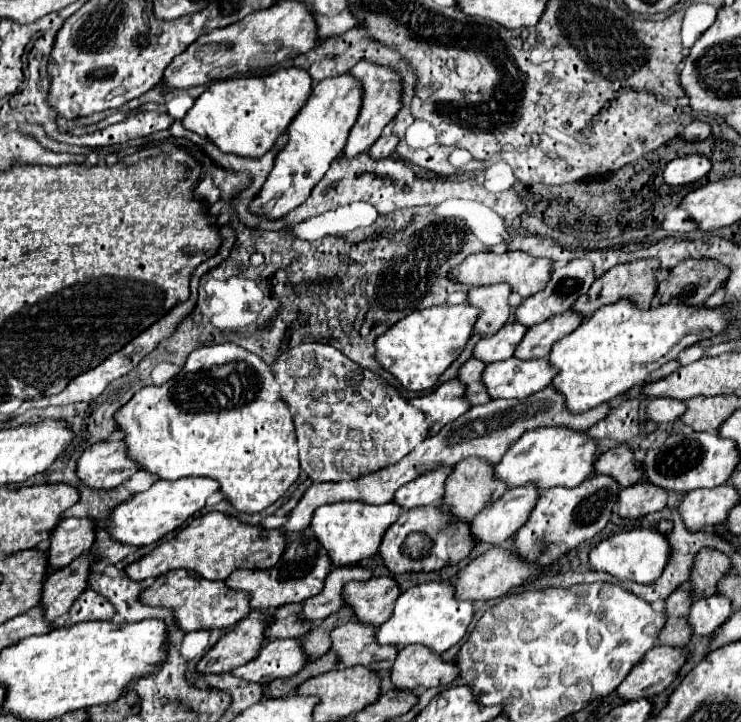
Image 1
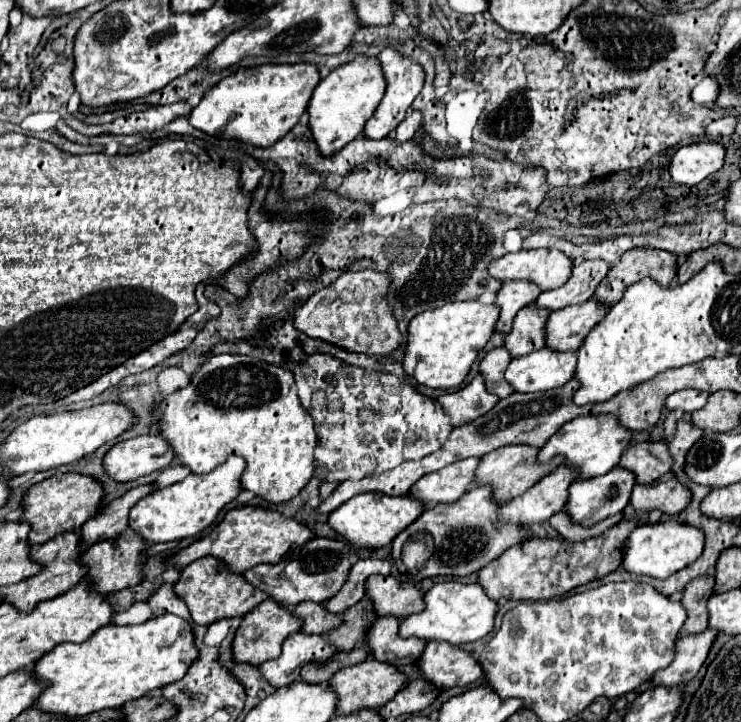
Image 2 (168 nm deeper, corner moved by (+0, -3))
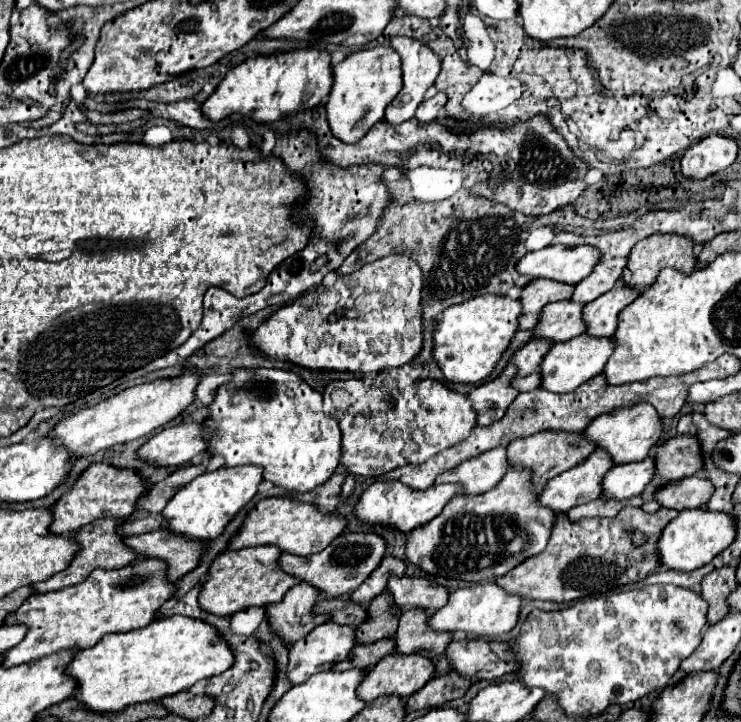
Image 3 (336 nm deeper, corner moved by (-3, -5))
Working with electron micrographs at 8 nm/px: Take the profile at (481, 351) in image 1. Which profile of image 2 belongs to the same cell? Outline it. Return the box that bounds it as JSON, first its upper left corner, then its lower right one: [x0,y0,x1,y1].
[505,302,551,356]

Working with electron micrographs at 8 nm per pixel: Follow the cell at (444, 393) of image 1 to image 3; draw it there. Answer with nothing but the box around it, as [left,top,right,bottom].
[466,366,518,426]

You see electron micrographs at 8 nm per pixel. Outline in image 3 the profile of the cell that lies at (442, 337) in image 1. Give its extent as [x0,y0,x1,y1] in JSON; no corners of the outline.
[432,296,520,384]

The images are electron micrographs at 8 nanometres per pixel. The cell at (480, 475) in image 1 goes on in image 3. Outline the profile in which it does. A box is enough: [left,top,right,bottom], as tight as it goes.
[508,432,594,486]

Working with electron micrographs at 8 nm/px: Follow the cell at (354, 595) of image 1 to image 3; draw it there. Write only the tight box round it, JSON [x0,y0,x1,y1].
[386,576,448,616]

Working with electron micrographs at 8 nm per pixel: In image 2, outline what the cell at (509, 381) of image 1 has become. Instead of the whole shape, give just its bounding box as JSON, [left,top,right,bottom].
[505,348,575,392]

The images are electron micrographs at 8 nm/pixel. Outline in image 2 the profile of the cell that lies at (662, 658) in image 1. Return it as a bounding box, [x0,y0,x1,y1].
[653,628,719,688]

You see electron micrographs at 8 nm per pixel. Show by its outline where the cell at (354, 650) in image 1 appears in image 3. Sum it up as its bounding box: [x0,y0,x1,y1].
[396,608,452,658]

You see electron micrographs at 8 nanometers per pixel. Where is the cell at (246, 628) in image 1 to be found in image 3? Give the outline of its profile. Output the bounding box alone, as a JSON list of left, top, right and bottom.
[266,582,328,646]

